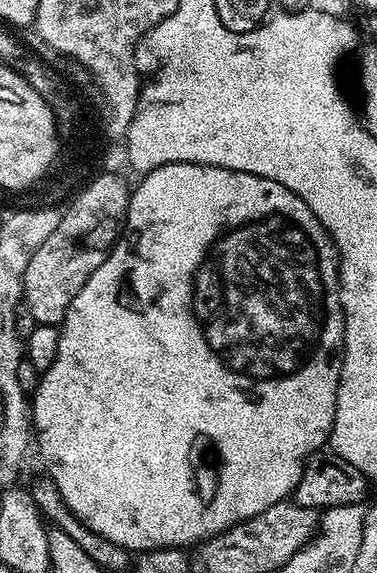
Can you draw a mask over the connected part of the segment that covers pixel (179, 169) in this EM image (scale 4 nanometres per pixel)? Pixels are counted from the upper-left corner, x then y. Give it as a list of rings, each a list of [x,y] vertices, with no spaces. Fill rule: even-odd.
[[[168,163],[156,167],[144,176],[145,179],[138,187],[132,188],[129,196],[129,211],[125,215],[123,230],[113,245],[112,251],[91,273],[91,277],[79,289],[75,301],[71,301],[69,312],[65,315],[65,322],[60,324],[59,353],[55,361],[40,376],[36,391],[31,395],[31,423],[35,428],[35,443],[41,446],[41,455],[49,466],[48,478],[55,481],[59,493],[63,493],[63,501],[95,533],[99,533],[107,541],[119,545],[130,553],[143,551],[161,551],[164,547],[174,549],[189,549],[194,545],[210,539],[213,535],[231,529],[237,523],[247,521],[263,509],[271,509],[271,505],[286,502],[292,496],[295,485],[299,485],[299,477],[303,477],[305,462],[326,446],[333,431],[335,421],[335,405],[337,404],[337,386],[341,380],[341,359],[345,356],[345,311],[341,307],[341,288],[339,286],[339,260],[337,246],[333,238],[325,232],[325,226],[317,220],[315,213],[311,213],[309,206],[291,189],[271,181],[267,177],[259,177],[242,171],[232,171],[226,167],[207,167],[203,163]]]

